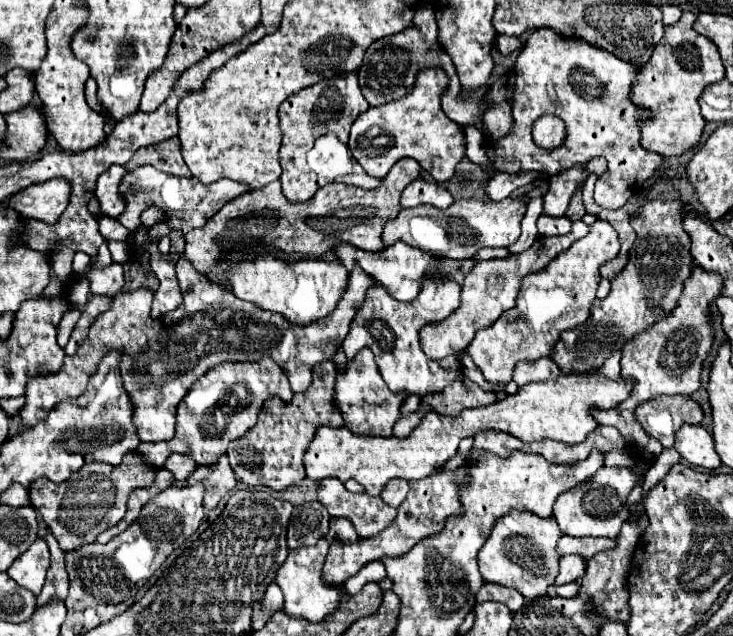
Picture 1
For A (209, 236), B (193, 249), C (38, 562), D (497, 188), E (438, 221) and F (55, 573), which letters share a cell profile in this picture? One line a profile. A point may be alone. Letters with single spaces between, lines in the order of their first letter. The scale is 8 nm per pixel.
A B
C
D
E
F

